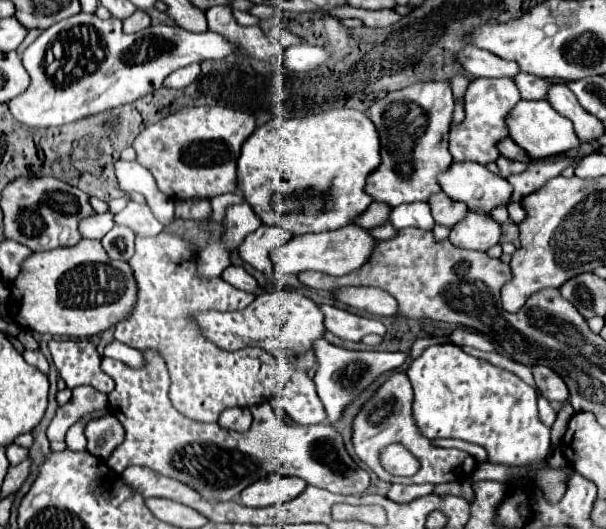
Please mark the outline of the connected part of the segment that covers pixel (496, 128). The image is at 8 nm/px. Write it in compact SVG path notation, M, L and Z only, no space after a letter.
M476 78L470 82L466 90L466 118L460 124L450 126L450 154L454 162L478 162L488 164L498 160L496 142L506 138L506 124L504 118L520 102L518 88L512 78Z

